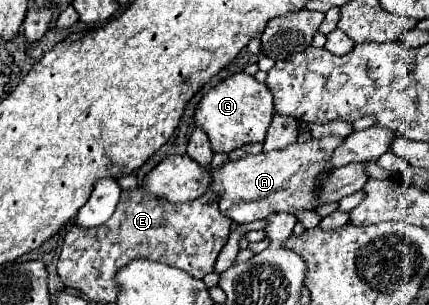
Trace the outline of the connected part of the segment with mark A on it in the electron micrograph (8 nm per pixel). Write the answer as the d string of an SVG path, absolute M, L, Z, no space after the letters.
M337 136L311 138L309 142L295 142L277 152L261 152L249 154L235 162L225 162L219 168L211 170L211 182L207 192L215 192L219 196L219 210L223 216L231 218L235 224L247 224L253 220L265 220L273 210L275 212L293 212L293 210L315 210L319 202L315 202L313 194L317 190L317 176L329 170L327 160L333 150L341 144Z

